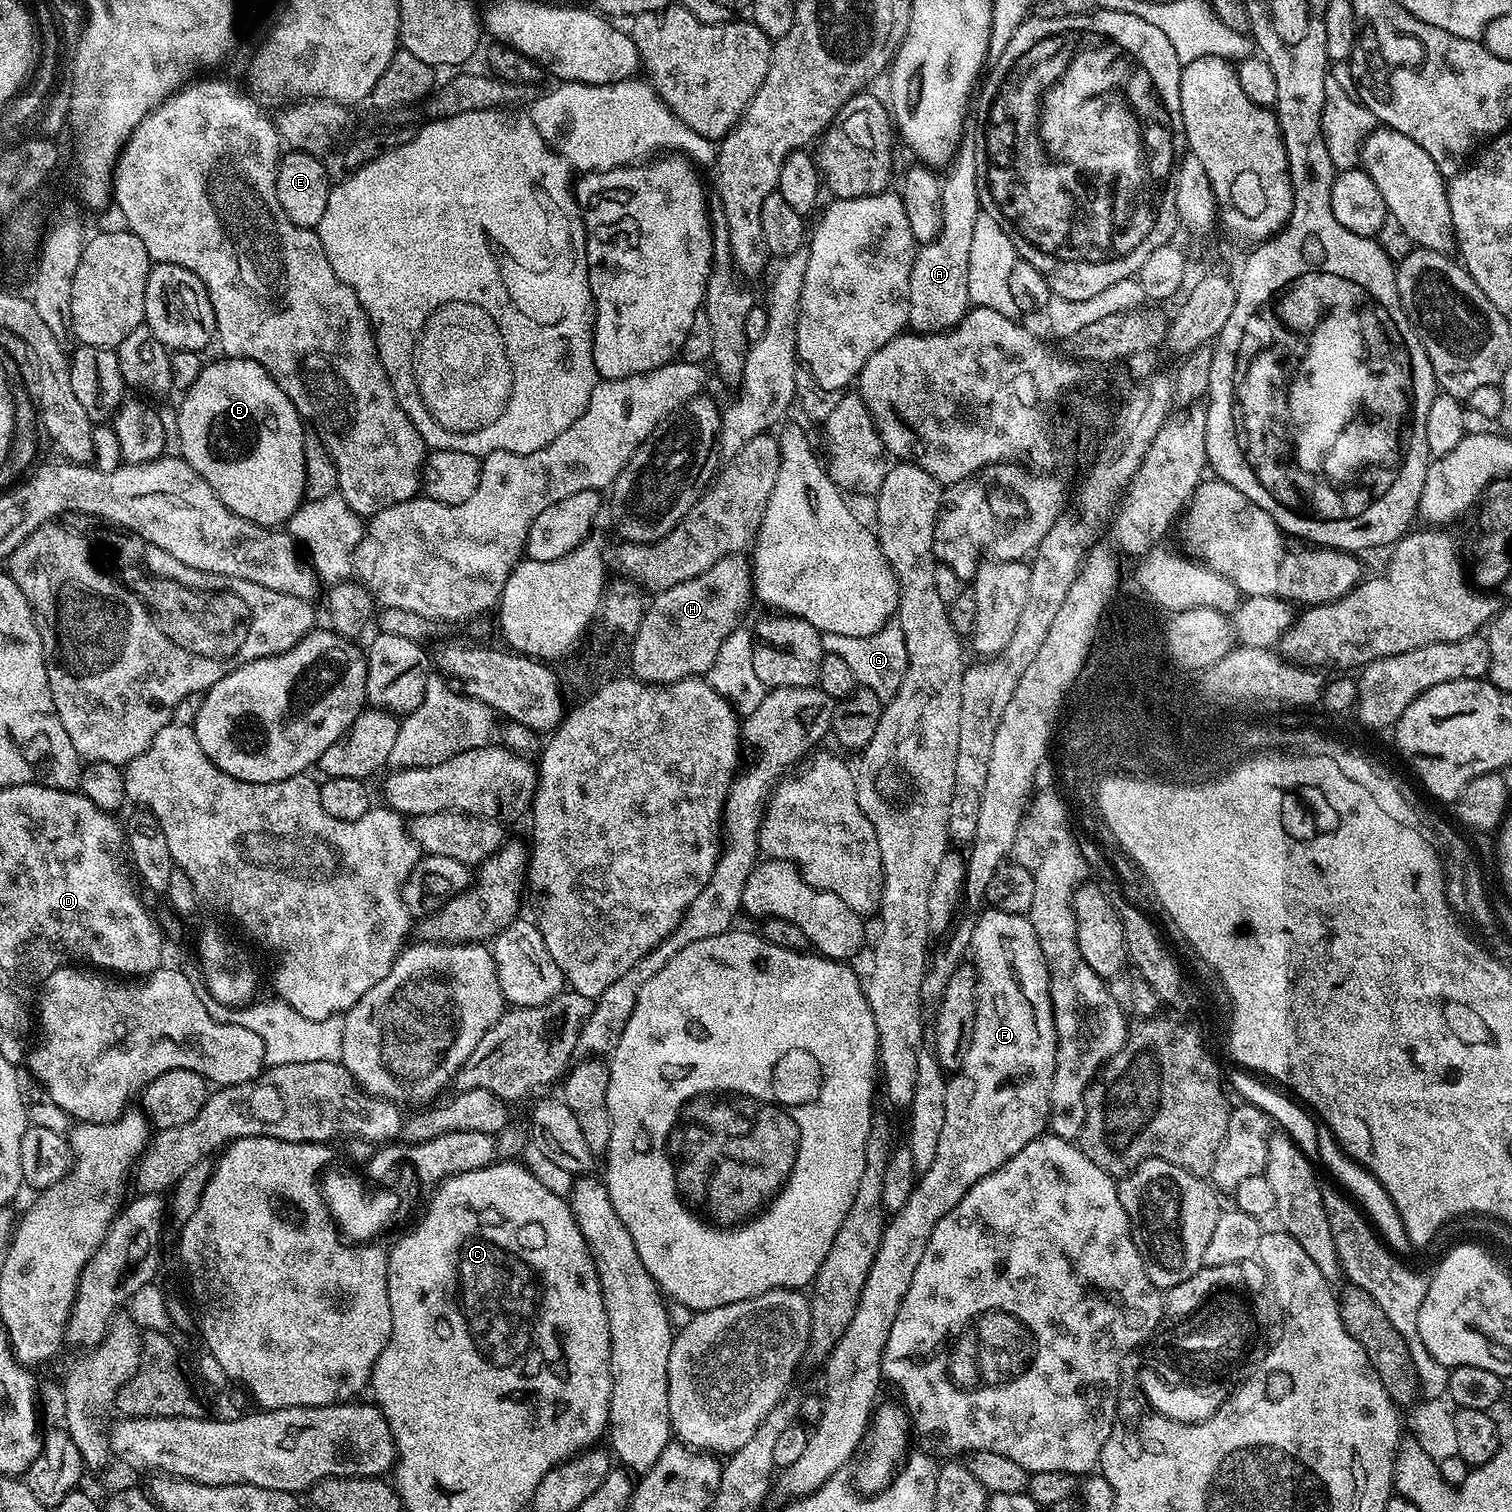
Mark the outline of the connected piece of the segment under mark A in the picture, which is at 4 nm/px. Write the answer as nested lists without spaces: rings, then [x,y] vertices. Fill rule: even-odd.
[[[961,143],[952,163],[947,165],[940,182],[942,194],[942,226],[940,233],[928,244],[919,245],[916,261],[910,270],[911,331],[946,332],[955,328],[970,307],[968,298],[968,267],[970,241],[974,238],[974,222],[980,215],[980,186],[976,174],[977,145]]]

